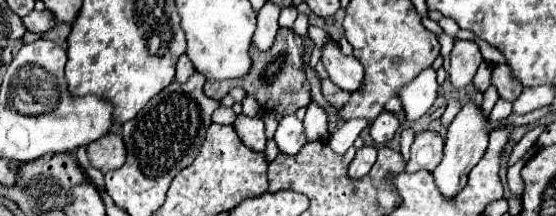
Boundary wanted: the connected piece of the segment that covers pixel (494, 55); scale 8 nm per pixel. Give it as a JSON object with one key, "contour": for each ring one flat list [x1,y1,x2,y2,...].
{"contour":[[476,40,476,44,480,44,480,52,482,52,482,56,484,56,484,60,490,60,492,64,498,64,498,62,506,62,504,60,504,54,498,50,498,48,494,48,494,46,490,46,488,42,484,42,484,40]]}

